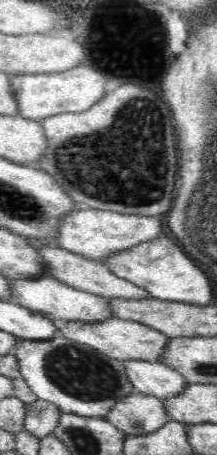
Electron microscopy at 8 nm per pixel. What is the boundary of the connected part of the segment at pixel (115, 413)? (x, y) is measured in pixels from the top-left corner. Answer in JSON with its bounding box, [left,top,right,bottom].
[105,391,171,436]

